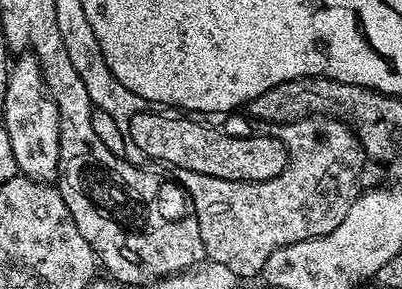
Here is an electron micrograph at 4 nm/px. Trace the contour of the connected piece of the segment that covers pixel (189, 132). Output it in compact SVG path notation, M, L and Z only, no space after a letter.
M145 109L149 111L141 111L138 115L133 115L129 119L129 135L127 131L127 139L134 143L135 146L138 147L139 150L142 151L143 154L146 155L149 159L154 159L157 163L166 163L169 167L178 167L178 172L189 172L192 175L206 175L207 177L213 177L214 179L222 179L223 181L239 181L240 183L263 183L265 181L271 181L275 177L279 177L279 173L283 173L283 169L289 163L289 153L290 148L288 146L285 147L285 143L281 139L276 139L273 135L224 135L221 131L216 131L213 127L204 127L201 122L193 117L177 117L181 119L172 119L172 114L169 113L158 113L153 109Z

